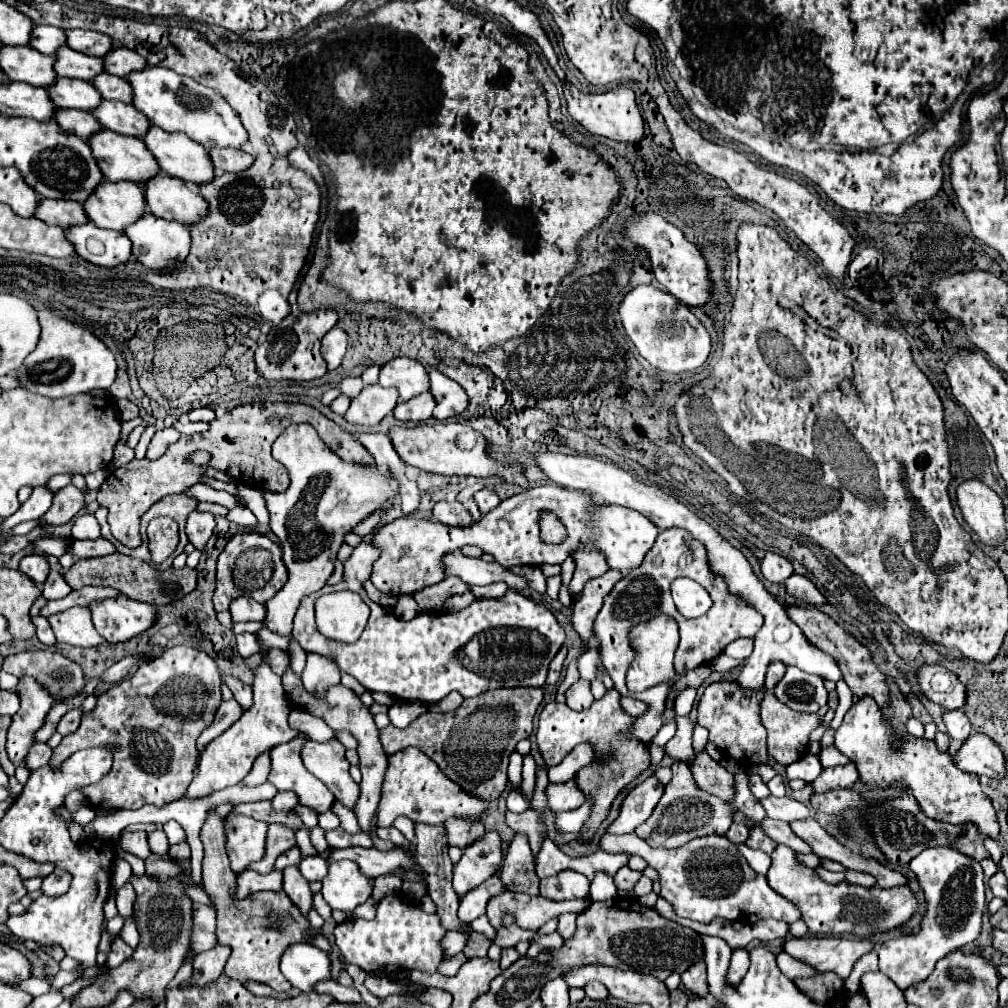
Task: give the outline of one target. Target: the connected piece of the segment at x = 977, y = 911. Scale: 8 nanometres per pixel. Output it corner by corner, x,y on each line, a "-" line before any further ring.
947,846
927,848
915,856
909,864
911,872
923,890
927,910
919,922
919,930
907,936
899,936
883,942
877,951
879,970
887,974
899,990
923,982
935,968
935,962
949,952
975,942
983,928
983,914
987,910
985,902
985,882
981,864
965,854
951,850

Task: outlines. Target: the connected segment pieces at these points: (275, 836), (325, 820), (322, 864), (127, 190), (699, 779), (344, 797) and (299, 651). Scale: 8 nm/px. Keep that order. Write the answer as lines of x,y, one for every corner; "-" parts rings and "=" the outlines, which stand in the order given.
271,824
267,832
267,846
265,846
265,856
259,862
253,862
249,870
269,874
273,870
273,864
279,854
287,852
289,848
295,846
295,832
281,826
281,824
=
327,810
325,814
319,814
319,826
323,830
335,830
339,826
339,818
331,810
=
309,856
309,858
301,860
299,870
301,870
301,874
303,874
309,882
315,882
315,880
325,878
325,874
327,874
327,862
325,862
321,856
=
103,180
101,186
89,194
87,202
83,202
83,210
95,226
123,232
125,226
145,214
143,188
135,182
=
705,750
695,752
691,772
699,788
719,798
733,798
733,774
719,762
715,762
=
337,738
323,744
307,740
301,748
301,756
307,770
323,784
327,784
327,788
335,794
335,800
343,802
347,808
353,808
357,802
359,786
349,776
345,746
=
291,636
289,640
289,654
291,654
291,666
295,670
295,674
301,674
303,672
303,666
305,666
305,656
307,652
299,646
299,642

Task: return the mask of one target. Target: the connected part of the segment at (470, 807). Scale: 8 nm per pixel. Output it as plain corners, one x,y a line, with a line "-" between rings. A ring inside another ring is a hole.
405,748
389,756
389,768
377,810
377,826
389,828
397,816
407,816
413,822
425,824
441,824
453,816
481,818
485,816
485,802
461,790
421,750

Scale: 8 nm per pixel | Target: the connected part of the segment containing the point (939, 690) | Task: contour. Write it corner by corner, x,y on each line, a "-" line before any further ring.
935,664
935,666
923,666
917,672
921,690
929,700
935,704
941,704
947,710
957,710
965,706
967,700
967,690
959,682
957,674
951,670

